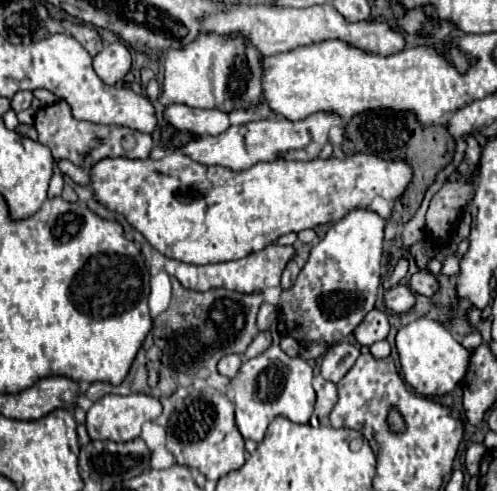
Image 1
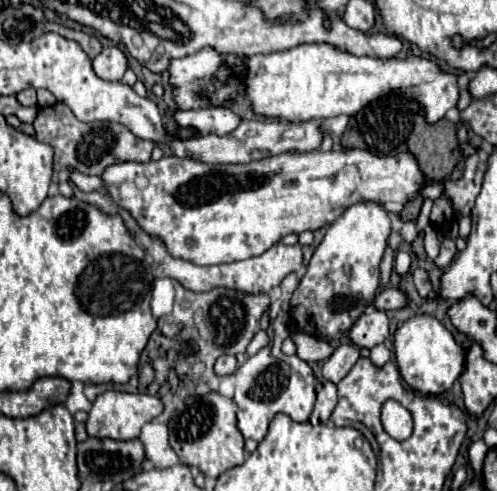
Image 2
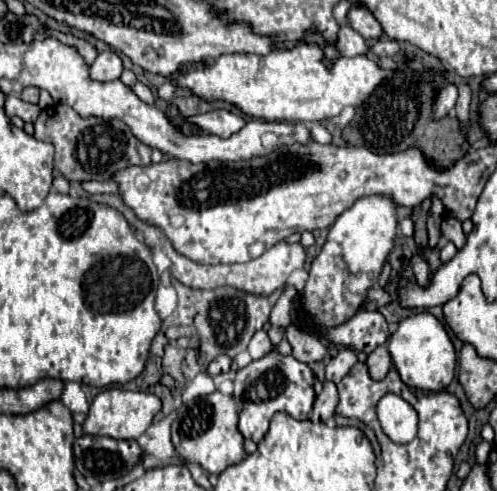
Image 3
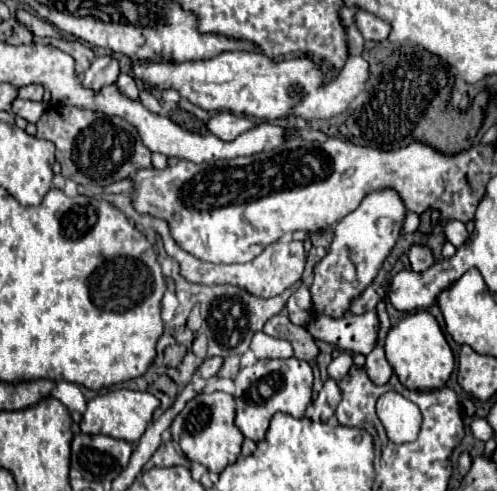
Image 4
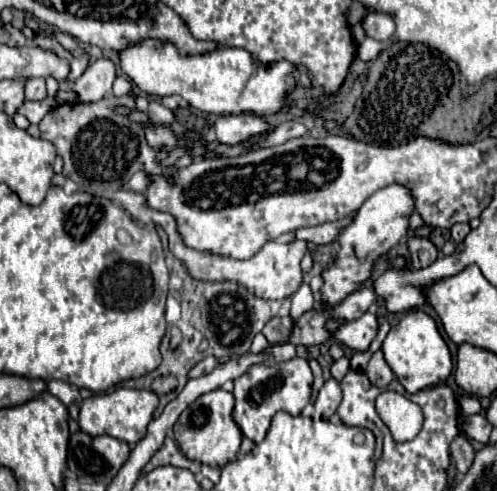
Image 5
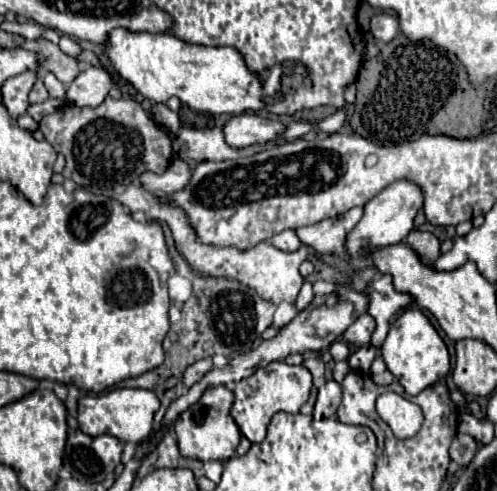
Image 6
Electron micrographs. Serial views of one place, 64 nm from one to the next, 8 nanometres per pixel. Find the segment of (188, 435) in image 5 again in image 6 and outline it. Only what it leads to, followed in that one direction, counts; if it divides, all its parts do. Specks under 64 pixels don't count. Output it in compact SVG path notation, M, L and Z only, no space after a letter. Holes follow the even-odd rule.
M216 386L206 390L196 404L192 404L186 412L178 416L174 424L174 432L176 432L176 440L182 456L198 458L200 462L208 462L208 460L226 462L236 454L242 434L230 416L232 402L234 402L234 394L226 386Z

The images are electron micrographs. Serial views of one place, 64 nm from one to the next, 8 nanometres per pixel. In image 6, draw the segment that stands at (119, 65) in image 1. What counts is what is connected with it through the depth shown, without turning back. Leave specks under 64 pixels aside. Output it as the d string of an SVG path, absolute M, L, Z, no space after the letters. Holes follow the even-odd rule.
M86 66L68 86L66 102L74 106L96 108L110 92L112 76L102 66Z

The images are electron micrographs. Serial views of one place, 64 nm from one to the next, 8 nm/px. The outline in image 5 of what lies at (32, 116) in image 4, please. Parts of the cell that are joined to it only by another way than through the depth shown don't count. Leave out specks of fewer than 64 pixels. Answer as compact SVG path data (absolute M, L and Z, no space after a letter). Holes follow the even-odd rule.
M44 98L44 100L40 100L40 102L24 102L20 108L18 108L18 112L20 114L24 114L28 120L30 120L30 124L38 124L52 108L56 108L58 104L56 104L56 100L54 98Z

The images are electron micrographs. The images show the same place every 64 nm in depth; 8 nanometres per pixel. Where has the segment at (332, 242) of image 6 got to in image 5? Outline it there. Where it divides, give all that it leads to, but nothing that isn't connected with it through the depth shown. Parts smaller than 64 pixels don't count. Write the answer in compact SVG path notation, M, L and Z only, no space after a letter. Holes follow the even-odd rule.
M350 214L348 218L340 220L340 222L326 222L320 226L312 226L312 228L300 228L296 230L296 238L298 240L306 240L306 242L314 242L314 244L328 244L334 242L338 232L352 220L354 214Z

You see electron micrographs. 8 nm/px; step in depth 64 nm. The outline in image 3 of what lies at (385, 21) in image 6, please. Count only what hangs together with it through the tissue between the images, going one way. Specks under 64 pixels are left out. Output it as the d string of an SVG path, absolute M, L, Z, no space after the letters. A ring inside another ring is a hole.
M352 4L348 10L348 24L360 32L366 40L376 40L382 36L382 26L374 18L374 14L364 8L364 4Z

